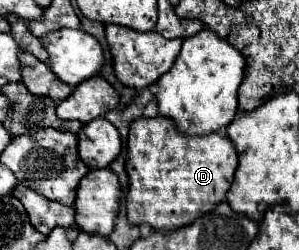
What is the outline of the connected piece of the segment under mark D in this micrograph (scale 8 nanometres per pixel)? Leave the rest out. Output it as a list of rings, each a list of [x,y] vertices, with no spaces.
[[[162,115],[154,119],[140,117],[132,121],[128,135],[128,159],[126,159],[126,173],[130,179],[130,189],[126,199],[130,223],[136,225],[148,223],[152,225],[152,229],[158,231],[172,231],[192,223],[200,215],[212,211],[214,203],[226,199],[226,191],[234,179],[236,167],[238,167],[238,153],[234,143],[224,131],[216,131],[208,135],[182,133],[172,119]]]

